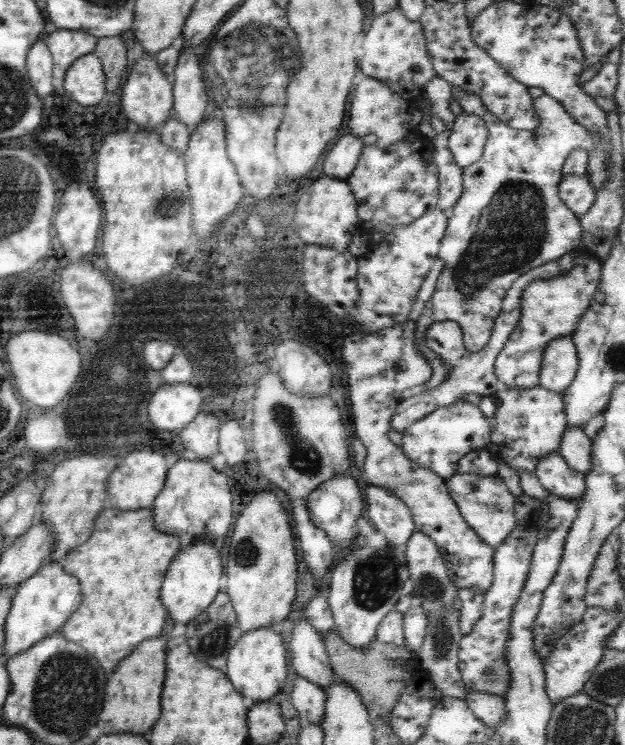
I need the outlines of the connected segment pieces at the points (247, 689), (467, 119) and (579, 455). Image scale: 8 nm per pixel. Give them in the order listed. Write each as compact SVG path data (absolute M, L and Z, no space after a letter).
M260 628L259 630L242 634L241 638L230 649L225 670L228 680L242 694L248 703L266 702L280 692L280 687L288 678L288 664L282 638L274 628Z
M462 112L455 117L449 136L448 149L460 168L463 169L479 162L487 142L487 136L486 124L480 116Z
M567 425L562 442L560 443L559 453L564 457L570 468L586 474L592 467L592 439L584 433L583 427L572 427Z

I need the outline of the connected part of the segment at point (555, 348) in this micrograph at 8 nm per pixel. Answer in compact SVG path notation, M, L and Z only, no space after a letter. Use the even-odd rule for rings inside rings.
M572 335L560 336L544 349L539 384L550 391L563 393L571 386L579 367Z

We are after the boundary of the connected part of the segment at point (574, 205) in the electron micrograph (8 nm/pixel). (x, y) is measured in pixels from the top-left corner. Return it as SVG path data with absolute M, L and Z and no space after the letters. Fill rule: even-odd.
M564 176L559 184L559 197L576 218L584 216L595 201L594 187L585 176Z

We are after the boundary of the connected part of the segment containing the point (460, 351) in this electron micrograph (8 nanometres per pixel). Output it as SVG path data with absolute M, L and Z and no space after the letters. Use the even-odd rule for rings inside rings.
M572 250L564 254L564 256L552 260L552 262L546 262L546 264L537 266L525 272L522 276L519 276L506 292L500 314L494 319L490 340L484 345L483 349L476 353L466 349L463 341L462 329L457 322L454 322L454 320L442 320L432 323L430 328L426 329L426 344L423 346L425 351L430 354L438 354L440 360L442 360L441 362L444 362L446 366L450 366L449 378L443 383L426 391L422 391L416 396L400 400L395 406L392 418L390 418L391 428L404 434L416 420L424 418L424 416L430 414L430 412L437 408L442 408L454 403L456 399L462 399L462 393L474 393L482 395L485 399L490 399L497 390L504 389L506 387L505 384L500 382L496 376L494 362L496 356L498 356L502 348L504 348L506 340L508 340L508 337L516 328L518 319L520 319L520 313L522 313L522 310L520 310L520 295L522 295L522 290L524 290L528 284L532 283L532 280L537 280L538 278L543 280L544 277L556 277L556 275L564 273L566 269L574 267L574 261L576 261L574 257L578 257L578 251L581 250Z

